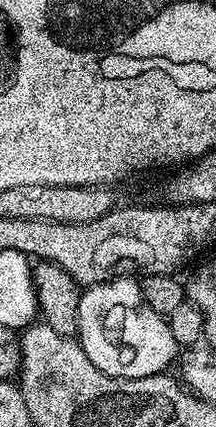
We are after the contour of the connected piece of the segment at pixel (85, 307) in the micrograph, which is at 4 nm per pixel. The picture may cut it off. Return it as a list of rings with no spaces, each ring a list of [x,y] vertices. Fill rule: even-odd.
[[[112,276],[105,282],[98,282],[95,286],[88,286],[79,295],[79,333],[77,341],[79,347],[93,360],[105,376],[114,378],[144,378],[154,374],[162,374],[168,369],[171,361],[176,361],[181,347],[173,340],[173,332],[169,328],[166,318],[153,312],[149,304],[145,304],[145,296],[141,292],[139,282],[131,278]]]

